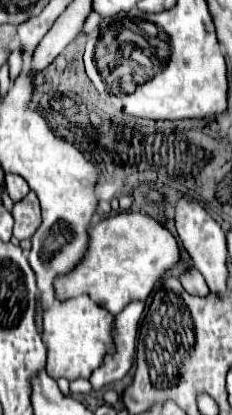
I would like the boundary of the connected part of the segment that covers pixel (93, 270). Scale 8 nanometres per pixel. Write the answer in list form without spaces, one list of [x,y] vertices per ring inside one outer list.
[[[120,212],[108,216],[88,230],[88,250],[76,268],[54,278],[54,294],[58,300],[68,300],[88,294],[98,306],[110,314],[118,314],[130,300],[146,300],[158,280],[182,260],[174,236],[152,216]]]

